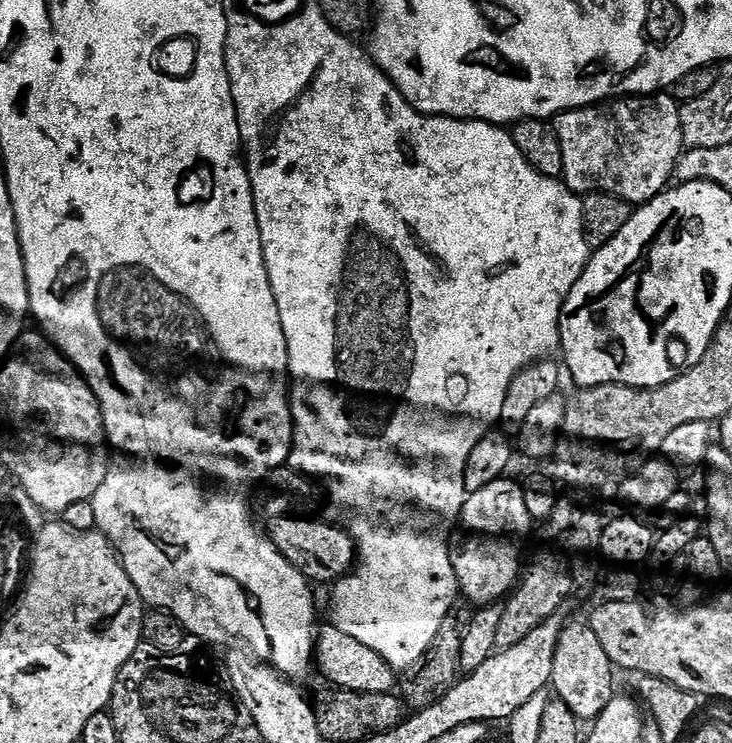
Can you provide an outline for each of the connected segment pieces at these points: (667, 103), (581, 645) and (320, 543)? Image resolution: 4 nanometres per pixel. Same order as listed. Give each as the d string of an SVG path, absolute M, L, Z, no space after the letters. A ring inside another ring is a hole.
M672 94L613 98L607 102L589 104L587 108L572 108L555 117L554 127L562 142L562 180L568 189L577 194L614 194L633 206L647 204L669 187L676 163L680 161L680 153L686 148L680 121L680 104Z
M565 623L558 650L554 650L554 670L550 688L555 699L566 702L566 706L570 706L570 710L574 710L574 714L582 722L594 721L612 701L612 672L614 673L614 666L610 658L606 658L606 650L602 650L598 643L591 623Z
M308 516L271 517L267 521L266 535L278 554L282 554L282 558L286 558L286 562L290 562L290 566L294 566L294 570L302 573L313 585L331 586L353 571L358 560L356 544L343 527L312 519Z

